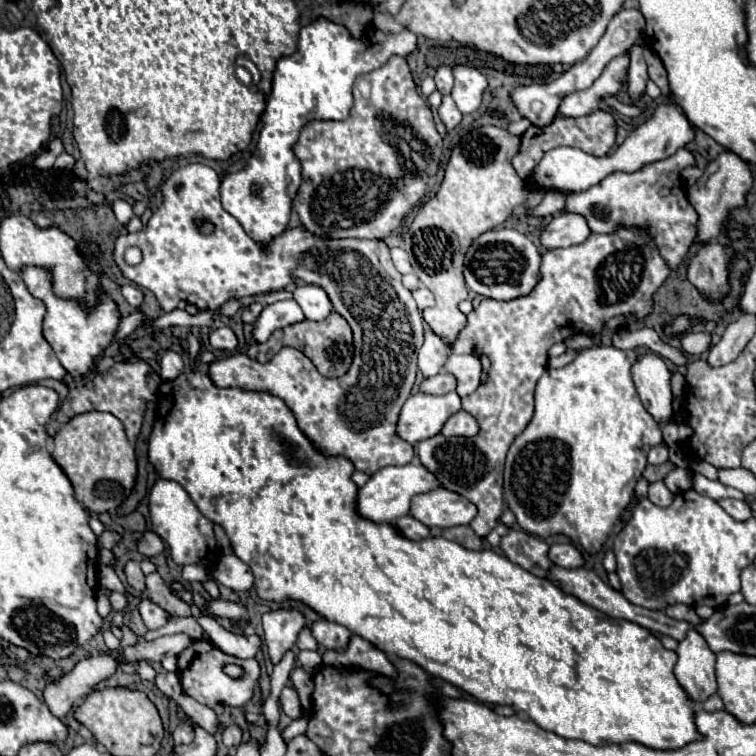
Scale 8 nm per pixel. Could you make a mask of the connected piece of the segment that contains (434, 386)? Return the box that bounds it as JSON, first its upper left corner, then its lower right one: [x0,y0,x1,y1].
[419,372,455,396]

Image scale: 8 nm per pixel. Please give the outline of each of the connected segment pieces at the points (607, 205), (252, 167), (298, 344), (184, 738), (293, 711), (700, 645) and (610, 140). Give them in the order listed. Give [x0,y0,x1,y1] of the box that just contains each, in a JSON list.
[[563,148,697,270],[220,20,417,246],[247,312,353,378],[173,722,193,744],[279,686,301,718],[675,630,717,700],[511,110,617,180]]

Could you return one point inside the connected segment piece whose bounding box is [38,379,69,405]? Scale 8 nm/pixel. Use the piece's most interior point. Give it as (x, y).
(60, 387)

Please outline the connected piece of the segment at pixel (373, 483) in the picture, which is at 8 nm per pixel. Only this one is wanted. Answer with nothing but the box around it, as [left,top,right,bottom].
[355,462,439,524]

